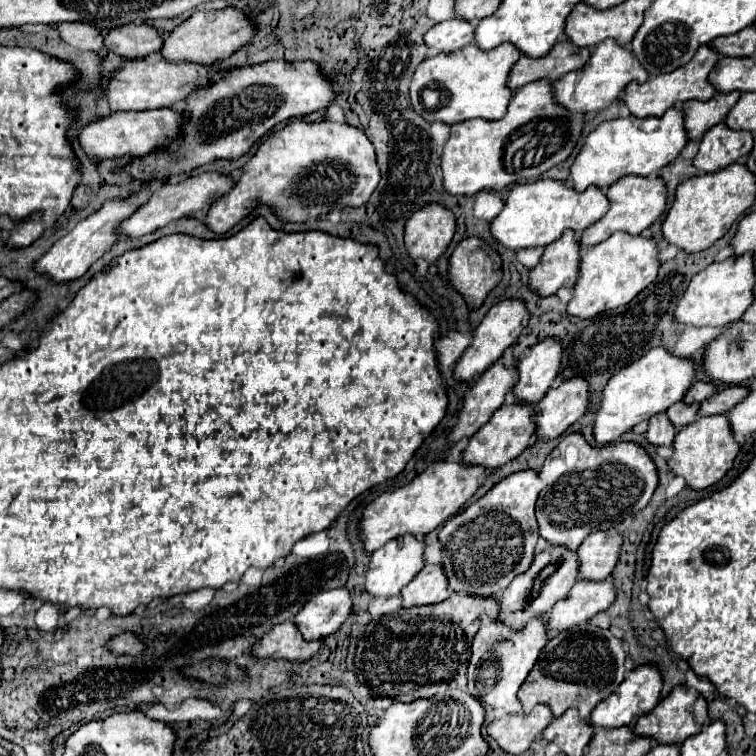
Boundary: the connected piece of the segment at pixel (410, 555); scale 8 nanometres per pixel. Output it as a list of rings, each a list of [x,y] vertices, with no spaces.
[[[404,536],[402,546],[396,544],[394,540],[388,542],[386,546],[378,548],[370,556],[370,564],[366,570],[366,582],[364,582],[364,592],[370,594],[372,598],[392,598],[400,594],[400,590],[414,578],[424,568],[424,540],[416,536]]]

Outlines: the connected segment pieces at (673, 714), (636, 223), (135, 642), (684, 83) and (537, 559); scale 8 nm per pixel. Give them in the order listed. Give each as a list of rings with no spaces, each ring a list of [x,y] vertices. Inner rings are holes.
[[[676,686],[668,698],[664,698],[654,710],[650,710],[648,714],[640,716],[632,728],[632,732],[636,736],[644,736],[644,738],[654,738],[658,744],[676,744],[680,746],[686,738],[698,734],[702,730],[702,726],[708,720],[708,704],[706,700],[688,686]]]
[[[626,176],[618,182],[614,182],[608,190],[606,190],[606,198],[610,202],[610,210],[606,212],[606,216],[602,216],[596,224],[592,224],[590,228],[586,228],[580,234],[580,246],[594,246],[602,240],[606,240],[608,236],[612,236],[614,232],[626,232],[632,236],[638,236],[642,230],[646,230],[652,222],[660,220],[666,212],[666,186],[658,176],[650,176],[650,178],[642,178],[642,176]]]
[[[122,634],[116,636],[114,640],[110,640],[110,650],[116,654],[132,654],[132,656],[140,656],[142,654],[142,640],[136,638],[134,634]]]
[[[702,46],[702,48],[698,48],[698,52],[690,60],[690,64],[684,64],[682,68],[678,68],[670,74],[660,74],[656,78],[650,78],[644,84],[630,82],[622,92],[622,102],[628,106],[632,116],[648,118],[648,116],[662,116],[668,108],[678,106],[678,104],[682,104],[686,100],[692,100],[692,98],[710,100],[716,94],[716,90],[708,82],[708,74],[714,68],[716,60],[718,60],[718,54],[710,46]]]
[[[548,546],[544,552],[534,556],[534,562],[528,568],[528,572],[514,578],[510,586],[502,592],[502,598],[498,598],[500,606],[498,620],[512,630],[522,630],[528,620],[546,614],[558,600],[568,596],[570,588],[578,580],[576,572],[578,572],[576,552],[570,552],[564,546]]]

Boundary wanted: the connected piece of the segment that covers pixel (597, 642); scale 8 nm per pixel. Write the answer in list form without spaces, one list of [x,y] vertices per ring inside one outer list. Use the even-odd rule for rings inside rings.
[[[582,624],[556,634],[546,642],[546,648],[542,648],[538,664],[530,670],[528,678],[524,680],[518,692],[518,700],[522,702],[524,714],[530,712],[536,704],[546,704],[550,706],[554,718],[562,716],[568,708],[578,708],[580,718],[588,720],[592,708],[596,708],[598,702],[614,694],[626,678],[624,660],[626,652],[622,648],[622,640],[616,638],[610,630],[602,630],[592,624]],[[580,684],[584,686],[584,694],[578,690]]]

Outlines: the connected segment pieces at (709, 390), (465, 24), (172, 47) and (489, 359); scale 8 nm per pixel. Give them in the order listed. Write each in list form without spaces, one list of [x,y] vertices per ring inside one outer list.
[[[696,382],[696,384],[692,384],[692,386],[688,388],[688,392],[686,392],[686,396],[682,398],[682,402],[684,402],[684,404],[704,402],[704,400],[710,398],[714,392],[716,392],[716,388],[714,388],[712,384],[708,384],[708,382]]]
[[[460,18],[440,22],[432,26],[424,36],[424,44],[428,48],[434,48],[444,54],[456,52],[468,46],[472,40],[474,40],[474,22],[460,20]]]
[[[236,8],[224,10],[208,10],[208,12],[194,12],[188,20],[180,22],[162,44],[162,58],[168,62],[194,62],[202,66],[210,66],[216,60],[224,60],[232,56],[238,48],[242,48],[254,36],[254,28],[246,16]]]
[[[502,300],[502,302],[494,304],[486,312],[486,316],[478,324],[478,328],[474,330],[472,344],[466,348],[466,352],[458,360],[458,364],[454,368],[454,380],[472,382],[476,376],[486,372],[504,354],[504,350],[510,348],[518,340],[518,336],[526,328],[526,324],[528,324],[528,310],[526,310],[526,306],[520,300]]]

